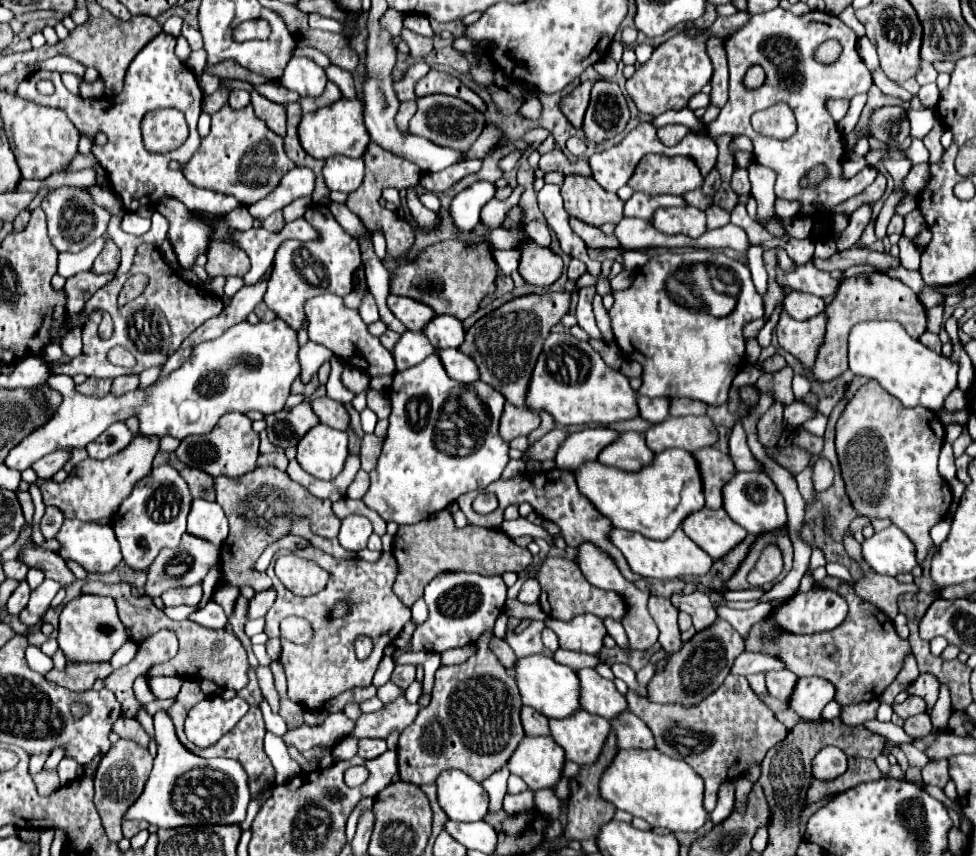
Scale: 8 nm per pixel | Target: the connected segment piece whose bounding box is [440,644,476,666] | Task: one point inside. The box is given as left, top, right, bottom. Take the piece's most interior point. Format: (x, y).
(459, 655)

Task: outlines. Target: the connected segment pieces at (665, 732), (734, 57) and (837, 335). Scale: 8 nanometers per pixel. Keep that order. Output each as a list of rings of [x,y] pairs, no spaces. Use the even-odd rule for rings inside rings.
[[[730,674],[724,684],[700,704],[688,708],[682,704],[654,704],[636,692],[628,692],[626,700],[630,710],[652,730],[656,748],[662,754],[684,760],[704,780],[704,810],[708,814],[712,814],[716,806],[720,784],[742,776],[752,760],[760,762],[764,754],[788,734],[786,726],[780,724],[772,710],[750,690],[746,678],[736,674]]]
[[[780,6],[770,12],[752,14],[750,20],[724,42],[730,68],[730,96],[726,106],[720,110],[720,116],[706,126],[706,134],[712,140],[722,134],[744,134],[752,138],[754,160],[776,172],[776,196],[786,200],[800,200],[802,216],[822,216],[820,222],[814,220],[814,234],[828,232],[828,206],[836,206],[864,192],[864,188],[870,186],[878,176],[878,170],[872,166],[872,170],[858,172],[856,178],[842,180],[842,162],[846,154],[842,148],[842,134],[824,108],[824,100],[828,98],[852,100],[856,94],[868,92],[868,88],[872,86],[872,76],[856,52],[856,42],[858,36],[842,20],[838,20],[838,16],[818,10],[804,16],[794,16]],[[828,38],[838,38],[844,50],[834,64],[822,66],[812,60],[812,52]],[[754,64],[760,64],[766,70],[766,82],[760,88],[752,90],[744,86],[744,74],[748,66]],[[778,102],[790,104],[792,112],[796,114],[798,132],[792,136],[792,140],[760,136],[750,124],[750,116],[756,110],[770,108]],[[818,164],[826,166],[826,178],[816,186],[800,188],[800,180],[810,172],[810,168],[816,168]]]
[[[870,274],[870,276],[858,276],[858,278],[848,278],[840,284],[834,300],[824,308],[828,316],[828,328],[826,328],[826,338],[824,346],[818,352],[816,366],[812,370],[816,380],[832,380],[840,376],[844,370],[848,370],[848,332],[856,322],[864,320],[896,320],[900,322],[906,332],[912,338],[920,338],[926,330],[926,316],[924,316],[924,306],[920,304],[918,296],[900,280],[888,278],[886,274]]]

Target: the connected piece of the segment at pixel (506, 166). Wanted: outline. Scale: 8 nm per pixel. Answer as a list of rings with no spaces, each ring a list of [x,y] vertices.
[[[521,149],[509,152],[500,159],[500,168],[505,172],[512,170],[516,163],[521,159],[522,155],[523,151]]]

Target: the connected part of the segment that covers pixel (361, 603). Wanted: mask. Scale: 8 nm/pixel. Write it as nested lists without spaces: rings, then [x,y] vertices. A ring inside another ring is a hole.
[[[314,546],[294,550],[292,554],[298,554],[300,558],[308,558],[318,566],[322,566],[330,574],[330,582],[322,592],[314,596],[306,596],[306,598],[294,596],[290,590],[282,588],[282,582],[278,582],[274,572],[275,561],[273,561],[266,570],[266,574],[272,578],[278,590],[278,598],[274,606],[268,610],[268,614],[264,616],[266,620],[264,632],[270,638],[280,636],[278,626],[286,616],[302,616],[312,624],[314,636],[308,644],[294,644],[282,638],[280,662],[286,670],[290,700],[304,704],[310,710],[316,710],[324,706],[328,700],[336,698],[336,694],[340,692],[372,684],[374,672],[378,668],[378,662],[382,660],[384,648],[398,638],[404,624],[410,620],[410,608],[404,608],[404,604],[400,604],[400,598],[392,592],[392,584],[396,580],[396,560],[390,552],[382,552],[382,556],[376,562],[364,562],[362,558],[338,560]],[[338,600],[348,602],[348,614],[344,618],[330,616],[332,606]],[[358,636],[372,638],[374,650],[366,660],[358,660],[354,654],[354,640]]]

